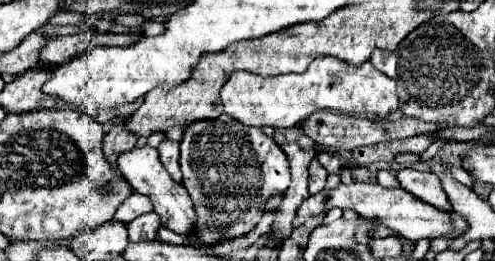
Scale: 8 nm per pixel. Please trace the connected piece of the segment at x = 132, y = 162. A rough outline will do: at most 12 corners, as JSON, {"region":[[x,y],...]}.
{"region":[[145,144],[117,156],[135,192],[163,226],[187,236],[195,212],[187,190]]}

